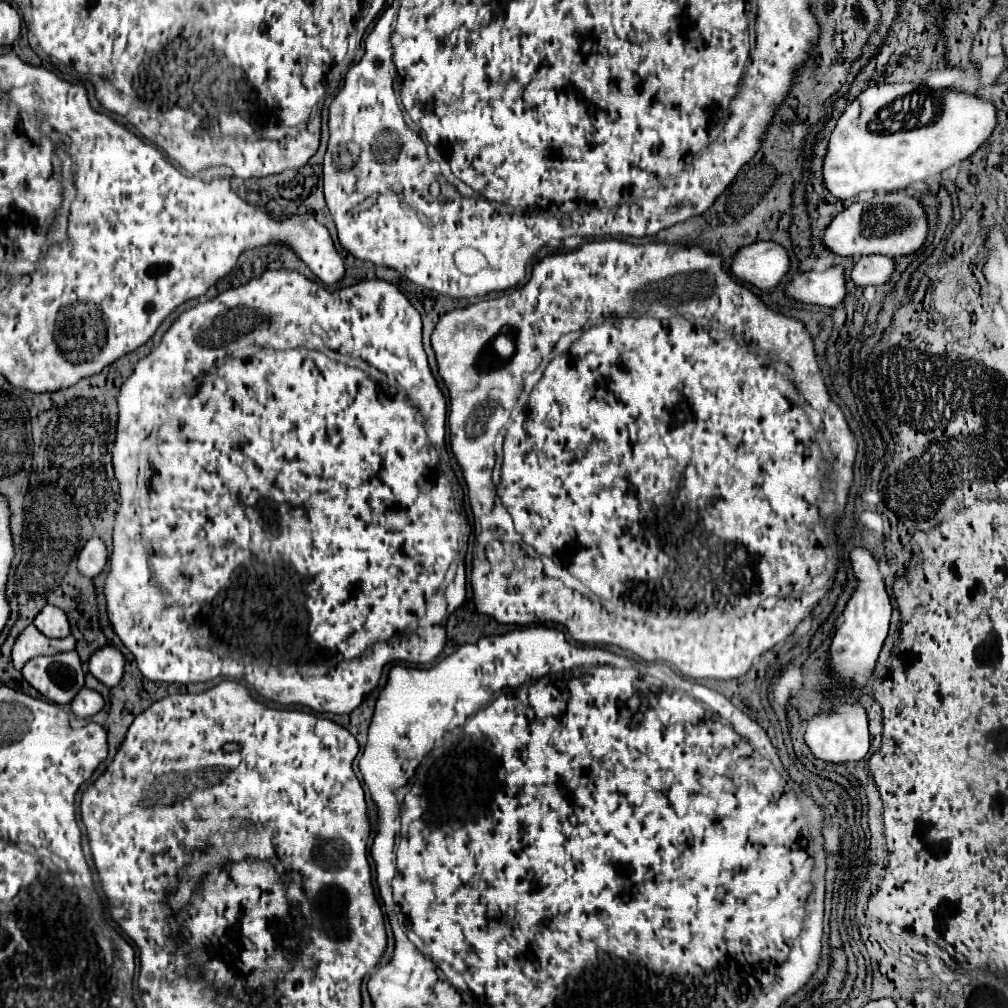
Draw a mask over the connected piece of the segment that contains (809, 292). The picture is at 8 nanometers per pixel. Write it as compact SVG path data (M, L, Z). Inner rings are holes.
M832 266L824 272L804 272L784 284L786 298L808 306L834 308L842 302L844 294L844 270L840 266Z

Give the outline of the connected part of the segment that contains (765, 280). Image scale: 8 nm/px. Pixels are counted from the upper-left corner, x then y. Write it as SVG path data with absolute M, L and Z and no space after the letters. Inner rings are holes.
M756 242L756 244L748 244L748 248L738 248L734 252L734 256L730 260L730 270L738 280L742 280L746 284L752 284L760 290L770 290L788 272L788 264L790 264L788 254L780 244L776 244L776 242Z

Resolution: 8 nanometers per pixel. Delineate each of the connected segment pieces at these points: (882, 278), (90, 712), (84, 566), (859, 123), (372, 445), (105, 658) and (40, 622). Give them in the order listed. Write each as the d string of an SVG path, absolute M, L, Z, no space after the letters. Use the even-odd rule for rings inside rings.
M882 254L872 256L860 256L854 260L854 268L850 272L850 278L856 286L868 286L868 284L884 284L894 270L894 260Z
M82 688L70 702L70 708L78 718L92 718L104 708L104 698L90 688Z
M96 538L88 540L78 556L78 572L86 578L94 578L104 570L106 560L108 560L108 552L102 540L96 540Z
M916 82L868 88L846 106L828 138L828 150L822 166L824 186L834 198L846 200L860 192L894 192L912 182L930 180L942 170L966 160L972 152L976 152L978 146L990 136L994 124L994 106L964 92L930 90Z
M270 270L270 272L264 272L258 278L252 278L244 286L226 290L226 292L218 294L214 300L208 300L204 304L198 304L198 306L182 312L172 322L172 326L166 330L166 334L162 336L160 346L156 350L152 350L146 358L142 358L136 364L132 376L122 384L122 388L118 392L118 424L116 424L116 440L114 440L112 458L114 458L114 476L116 476L118 486L120 486L120 508L116 510L116 518L114 518L110 572L108 572L106 582L104 582L104 598L106 598L106 612L108 612L110 626L118 634L122 644L134 654L142 676L152 680L152 682L178 682L178 684L208 682L208 680L220 676L220 678L228 678L228 680L246 682L248 686L252 686L252 690L256 690L258 696L262 696L262 698L266 698L270 702L278 702L282 706L292 706L292 704L298 706L300 704L300 706L306 706L306 708L310 708L314 712L350 714L378 686L378 680L380 680L382 670L384 670L386 664L392 664L392 662L430 664L430 662L434 662L446 644L446 616L456 612L462 606L464 596L466 596L464 556L458 556L458 560L454 562L454 558L458 554L458 538L460 538L460 512L456 510L456 504L454 504L454 492L452 492L451 485L455 485L457 481L450 466L449 453L445 442L447 414L446 398L444 398L436 378L432 376L432 370L430 370L430 364L428 364L428 356L426 356L426 352L422 348L422 318L420 318L418 310L408 302L408 298L390 282L364 280L364 282L358 282L358 284L352 284L352 286L346 286L346 288L332 288L330 290L330 288L318 284L318 282L308 280L300 272ZM424 422L428 424L428 432L432 434L430 438L428 438ZM155 432L157 432L156 438L158 438L158 442L152 444L150 437ZM446 572L448 572L448 576L452 576L452 574L454 576L452 576L450 582L446 582L446 588L444 588L446 614L442 614L438 610L438 606L430 604L432 600L428 600L428 598L432 598L432 594L436 594L440 590ZM410 630L414 630L414 646L380 646L380 644L390 642L394 636L410 632Z
M102 646L92 652L88 660L88 668L92 676L102 684L116 686L124 672L124 656L112 646Z
M44 606L34 618L34 626L48 638L64 638L70 634L70 624L66 614L56 606Z

